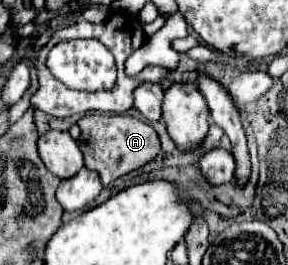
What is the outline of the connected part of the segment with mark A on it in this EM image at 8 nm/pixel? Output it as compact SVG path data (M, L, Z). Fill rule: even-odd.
M87 114L77 124L81 128L79 146L85 156L85 168L95 170L101 176L103 186L109 186L117 178L149 164L161 150L157 132L147 122L141 122L129 114Z

